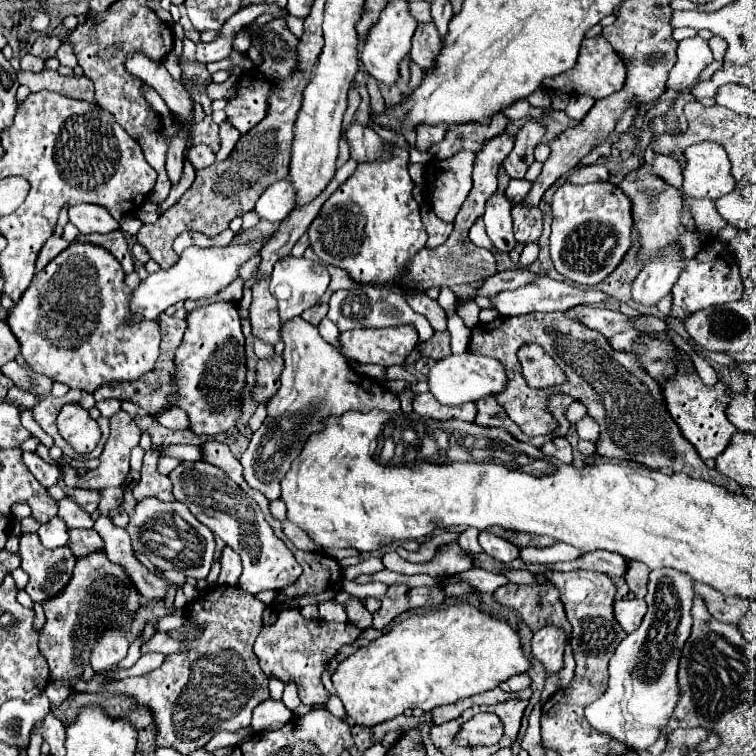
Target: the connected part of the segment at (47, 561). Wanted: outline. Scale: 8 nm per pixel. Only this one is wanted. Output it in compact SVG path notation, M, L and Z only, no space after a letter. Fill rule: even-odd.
M22 534L20 538L20 568L30 576L26 592L34 602L44 602L56 596L72 576L76 556L68 546L60 550L44 550L38 534Z

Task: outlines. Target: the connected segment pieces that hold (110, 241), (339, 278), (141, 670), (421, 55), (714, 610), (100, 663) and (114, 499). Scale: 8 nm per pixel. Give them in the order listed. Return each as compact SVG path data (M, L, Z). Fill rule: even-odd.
M112 230L108 234L90 234L90 236L78 236L76 238L78 242L92 242L92 244L98 244L98 246L104 246L106 250L110 250L118 262L122 264L122 270L126 274L134 272L134 260L132 260L132 254L128 250L128 244L126 244L126 238L120 230Z
M330 268L330 276L332 276L332 282L330 282L328 290L324 292L324 296L320 298L320 302L328 302L332 292L336 292L340 288L358 288L356 282L352 282L352 278L348 278L348 274L344 274L344 270L340 270L340 268Z
M144 654L140 656L140 660L130 668L130 670L124 670L120 672L120 678L126 678L126 676L140 676L140 674L146 674L154 668L158 668L160 664L164 662L164 654Z
M434 22L420 24L412 38L410 56L422 70L426 70L432 64L432 58L436 58L436 54L440 52L440 46L442 46L442 42L440 42L436 24Z
M696 584L696 594L704 596L706 606L714 618L720 622L730 622L730 624L740 624L744 616L748 614L750 606L754 600L740 598L740 596L724 596L722 592L714 590L708 584Z
M122 630L102 632L102 636L98 638L92 650L92 658L90 658L92 670L96 674L104 674L108 668L120 664L128 654L128 646L130 646L130 640Z
M118 488L118 490L102 490L100 492L100 504L98 504L100 514L108 516L108 512L112 508L118 508L122 504L122 492L124 492L122 488Z

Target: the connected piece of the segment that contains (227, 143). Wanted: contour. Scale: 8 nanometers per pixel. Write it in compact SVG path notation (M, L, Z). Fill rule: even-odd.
M224 120L220 124L220 138L222 138L222 148L216 154L216 162L220 162L220 160L224 160L224 158L230 156L230 150L236 146L236 142L240 138L240 132L228 120Z

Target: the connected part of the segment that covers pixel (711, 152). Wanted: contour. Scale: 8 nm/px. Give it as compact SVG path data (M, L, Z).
M700 142L686 152L686 168L682 172L682 190L688 198L714 198L730 194L736 188L736 180L730 174L730 160L722 146L712 142Z

